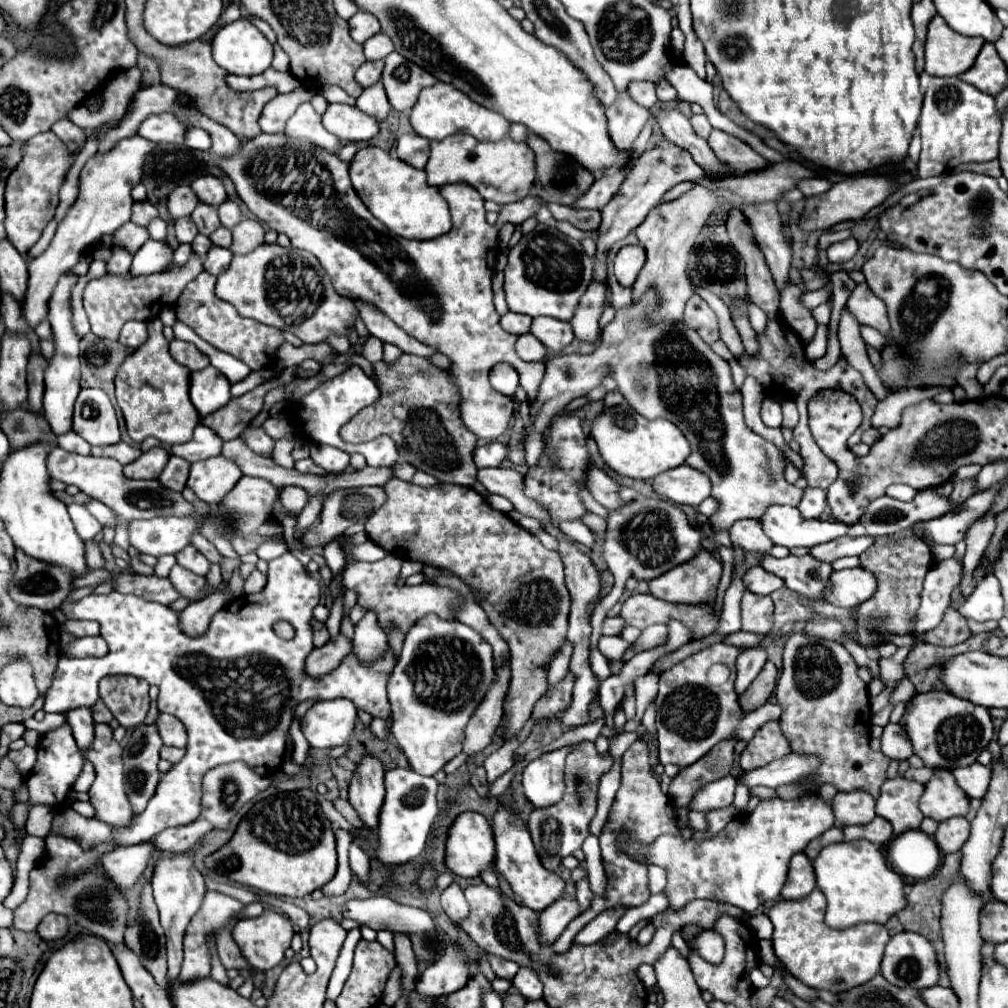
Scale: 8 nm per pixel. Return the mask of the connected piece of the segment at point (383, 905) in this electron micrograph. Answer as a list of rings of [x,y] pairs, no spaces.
[[[386,897],[370,899],[350,899],[340,907],[344,919],[352,919],[358,925],[368,925],[370,929],[388,929],[402,933],[424,933],[434,931],[434,919],[422,911],[408,905],[394,903]]]

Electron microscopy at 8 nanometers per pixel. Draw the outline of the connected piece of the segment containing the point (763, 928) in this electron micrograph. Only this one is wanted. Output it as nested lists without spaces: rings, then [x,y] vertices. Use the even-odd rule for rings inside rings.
[[[758,913],[758,915],[752,915],[748,925],[752,927],[752,931],[756,933],[756,937],[772,937],[772,923],[766,915]]]

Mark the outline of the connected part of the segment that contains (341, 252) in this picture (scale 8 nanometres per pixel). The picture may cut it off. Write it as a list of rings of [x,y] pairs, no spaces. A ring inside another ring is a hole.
[[[262,133],[256,139],[242,139],[240,141],[240,153],[236,157],[222,159],[222,169],[224,173],[232,179],[236,185],[238,197],[248,205],[248,209],[256,215],[256,219],[266,225],[268,229],[274,229],[278,233],[284,233],[290,237],[292,247],[296,249],[306,249],[314,253],[314,257],[320,261],[320,265],[326,269],[326,273],[332,279],[334,289],[340,295],[346,297],[358,297],[362,301],[372,303],[376,309],[380,309],[384,315],[388,315],[400,329],[404,329],[410,337],[416,341],[434,347],[438,353],[444,353],[450,359],[450,375],[454,377],[454,387],[460,397],[460,417],[462,423],[482,441],[494,441],[500,437],[508,421],[513,415],[514,400],[498,393],[492,389],[488,381],[490,367],[504,361],[514,365],[514,369],[520,375],[520,385],[526,389],[528,399],[534,401],[536,389],[544,377],[544,363],[534,361],[526,363],[518,357],[514,343],[516,337],[506,333],[498,319],[500,315],[494,309],[492,303],[492,275],[494,275],[494,261],[496,261],[496,251],[498,251],[498,229],[502,223],[522,223],[528,217],[534,217],[540,209],[540,201],[534,195],[526,195],[526,199],[512,203],[509,213],[501,213],[496,225],[488,225],[484,217],[484,199],[476,189],[472,189],[466,183],[452,183],[444,185],[438,191],[446,199],[450,213],[452,213],[452,231],[444,233],[438,239],[430,241],[410,241],[396,237],[386,231],[386,227],[372,217],[368,207],[358,199],[358,195],[352,189],[350,177],[348,177],[348,163],[340,161],[338,155],[324,151],[308,141],[296,141],[288,139],[282,133],[280,135],[266,135]],[[286,173],[298,173],[298,179],[294,181],[292,189],[284,189],[284,175]],[[306,173],[330,173],[330,185],[326,179],[314,179],[308,183],[306,189]]]

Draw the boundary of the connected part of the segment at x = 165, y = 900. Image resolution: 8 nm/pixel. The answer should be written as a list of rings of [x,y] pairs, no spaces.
[[[184,853],[184,855],[174,855],[174,857],[160,857],[156,861],[156,869],[154,869],[154,879],[152,879],[152,887],[154,887],[154,899],[160,911],[160,923],[164,927],[164,935],[166,935],[166,955],[168,955],[168,983],[166,983],[166,991],[172,993],[174,983],[180,975],[180,967],[182,967],[182,937],[184,931],[192,919],[192,915],[200,909],[202,905],[202,897],[206,893],[206,883],[202,873],[194,867],[192,861],[192,853]]]

